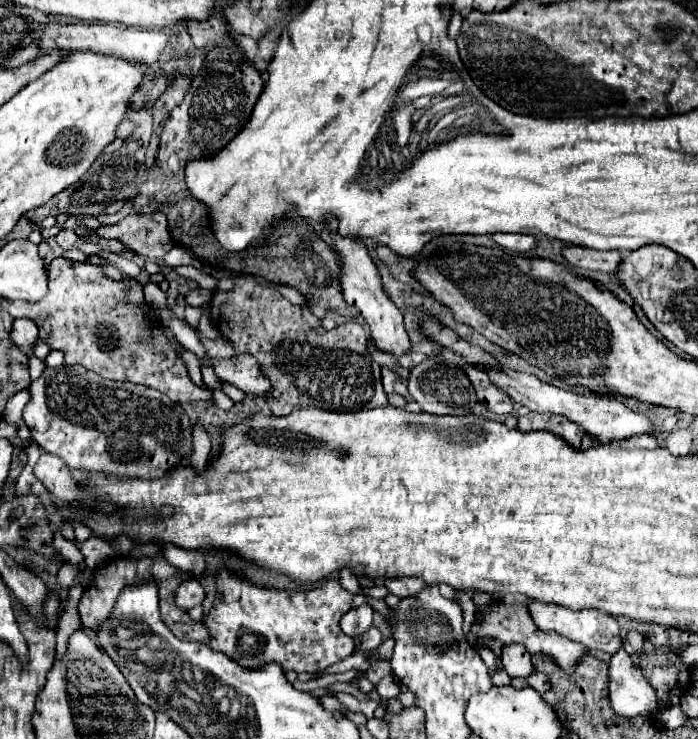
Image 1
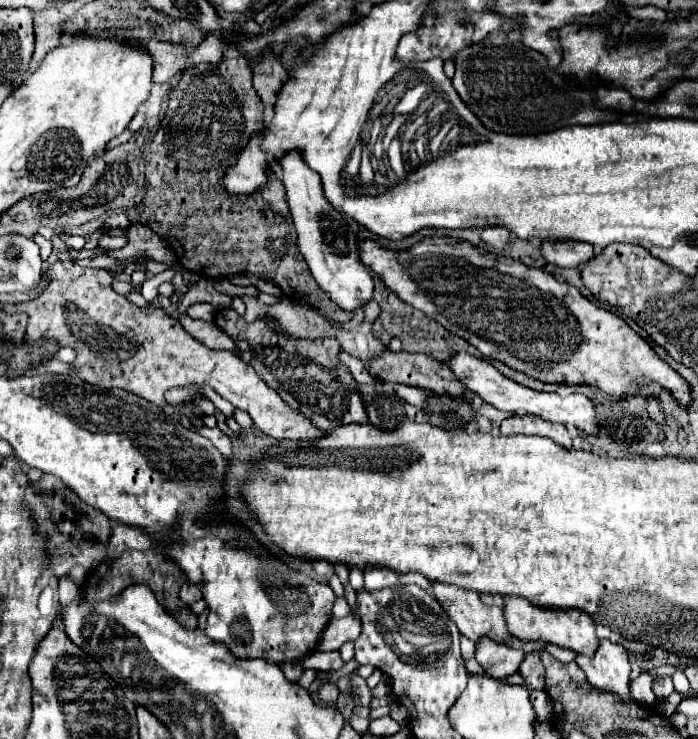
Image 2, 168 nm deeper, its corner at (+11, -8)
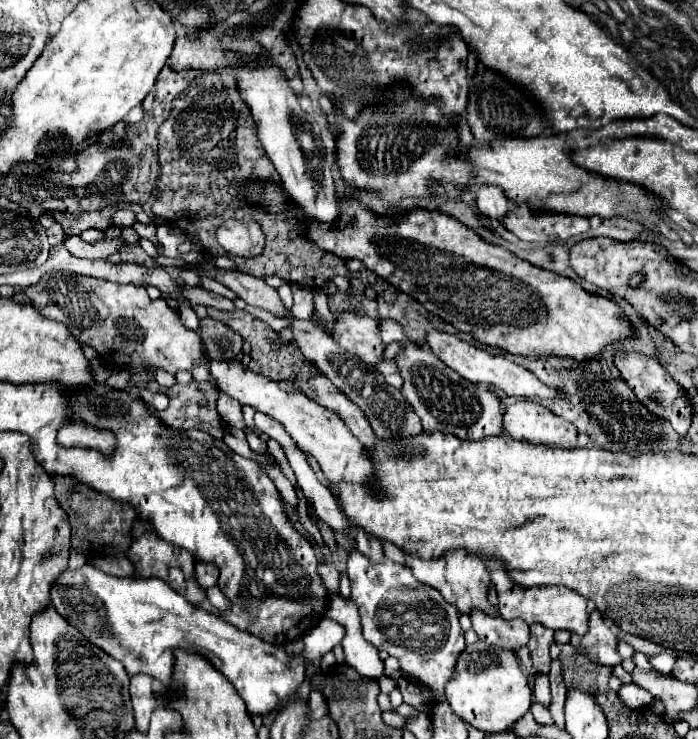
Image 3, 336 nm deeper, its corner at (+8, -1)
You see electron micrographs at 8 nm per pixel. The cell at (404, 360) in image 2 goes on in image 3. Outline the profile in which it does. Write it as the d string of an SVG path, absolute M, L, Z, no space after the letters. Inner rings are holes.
M340 312L340 314L336 314L330 336L346 352L360 356L370 366L374 366L382 360L384 344L380 342L378 322L374 322L374 318L370 318L370 316Z

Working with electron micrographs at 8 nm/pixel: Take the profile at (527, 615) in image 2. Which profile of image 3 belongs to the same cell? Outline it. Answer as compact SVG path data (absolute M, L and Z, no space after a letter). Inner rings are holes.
M484 558L486 566L492 570L490 578L492 584L498 592L498 612L504 620L512 620L512 618L522 618L526 624L542 624L548 626L552 630L570 630L570 632L578 632L584 634L588 630L588 610L586 610L586 598L582 598L580 594L572 594L572 590L564 590L564 586L520 586L516 584L506 568L504 562L500 558Z

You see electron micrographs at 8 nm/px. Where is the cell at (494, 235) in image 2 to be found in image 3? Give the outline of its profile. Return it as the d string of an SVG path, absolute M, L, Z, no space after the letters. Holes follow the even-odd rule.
M486 184L478 188L476 204L478 204L480 212L492 220L504 218L504 214L510 208L510 202L504 196L504 192L500 190L500 186L486 186Z

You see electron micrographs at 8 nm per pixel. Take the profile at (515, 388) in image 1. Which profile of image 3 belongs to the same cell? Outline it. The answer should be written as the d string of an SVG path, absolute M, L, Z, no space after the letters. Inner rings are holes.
M430 330L426 334L426 342L432 348L432 352L452 370L456 370L460 376L464 376L470 382L476 384L488 384L494 386L496 390L504 392L506 396L524 396L524 398L542 398L542 400L550 400L558 394L558 390L542 384L532 372L528 372L526 368L510 362L508 358L500 356L500 354L490 354L484 348L478 348L474 344L468 344L466 340L460 340L454 334L446 334L446 332L438 332L438 330Z

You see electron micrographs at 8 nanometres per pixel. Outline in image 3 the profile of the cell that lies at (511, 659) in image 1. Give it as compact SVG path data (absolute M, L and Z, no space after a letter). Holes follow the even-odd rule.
M472 608L468 614L472 620L472 628L486 644L494 644L506 650L516 650L518 646L528 644L530 630L524 620L504 620L498 616L490 616L478 608Z

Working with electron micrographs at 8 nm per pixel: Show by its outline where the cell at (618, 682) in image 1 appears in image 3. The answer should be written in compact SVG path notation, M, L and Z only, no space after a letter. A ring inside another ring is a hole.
M590 608L594 612L590 612L588 618L588 632L584 636L572 634L570 644L576 646L580 652L588 654L588 658L592 658L594 662L600 662L604 666L616 666L622 662L620 654L618 654L618 638L614 636L614 632L604 626L604 620L600 616L600 612L596 608Z

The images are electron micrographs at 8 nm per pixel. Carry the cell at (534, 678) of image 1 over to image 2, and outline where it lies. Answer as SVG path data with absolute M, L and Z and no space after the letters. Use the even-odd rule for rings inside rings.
M527 655L519 669L525 687L531 691L543 691L545 687L545 667L539 661L539 655Z

